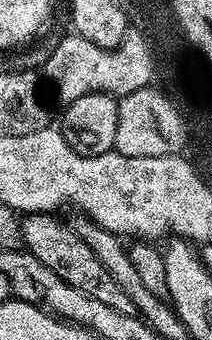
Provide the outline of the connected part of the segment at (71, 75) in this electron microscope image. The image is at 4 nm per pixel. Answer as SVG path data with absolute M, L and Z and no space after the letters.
M69 33L49 53L48 60L44 63L44 71L48 74L49 81L56 86L56 95L64 105L78 101L78 97L86 97L99 91L113 97L129 95L149 86L153 82L152 74L158 71L158 63L149 60L148 51L145 51L146 45L140 33L129 34L115 49L99 47L94 45L94 41L86 41L86 37Z

